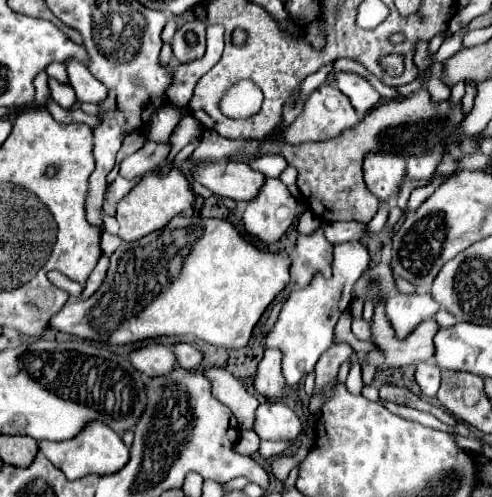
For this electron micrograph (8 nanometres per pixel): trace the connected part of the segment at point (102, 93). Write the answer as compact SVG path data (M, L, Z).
M70 59L66 63L66 71L68 71L68 81L72 85L72 89L76 91L78 101L88 101L88 103L100 103L106 97L106 87L104 83L100 83L88 69L84 63L80 63L78 59Z

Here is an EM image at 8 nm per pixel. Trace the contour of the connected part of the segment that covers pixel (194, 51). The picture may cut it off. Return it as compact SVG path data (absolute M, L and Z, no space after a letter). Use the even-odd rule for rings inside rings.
M184 25L182 29L178 29L176 37L172 39L172 49L180 63L202 59L206 51L204 25Z

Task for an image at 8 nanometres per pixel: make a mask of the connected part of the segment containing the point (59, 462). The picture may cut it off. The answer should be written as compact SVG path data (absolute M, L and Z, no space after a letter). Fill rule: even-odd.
M88 423L88 427L84 427L84 431L80 431L80 435L76 435L76 439L68 439L68 441L60 441L60 443L40 441L38 447L40 447L40 453L44 453L52 461L52 465L62 469L62 473L70 481L80 479L90 473L96 473L96 475L116 473L130 459L130 451L124 445L124 441L120 439L120 435L116 431L112 431L110 427L104 427L104 423Z

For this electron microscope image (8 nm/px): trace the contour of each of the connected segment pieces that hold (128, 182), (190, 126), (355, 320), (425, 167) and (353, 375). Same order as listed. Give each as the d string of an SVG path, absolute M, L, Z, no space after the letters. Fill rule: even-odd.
M116 177L116 181L108 187L106 191L106 201L104 201L104 215L114 215L116 213L116 205L120 199L124 199L132 187L138 183L140 179L124 179L124 177Z
M183 116L169 138L172 147L167 159L173 160L184 146L201 136L202 130L202 124L194 116Z
M352 315L352 333L354 333L358 339L366 341L366 339L370 339L370 325L368 325L362 317L354 317L354 315Z
M432 151L432 153L425 153L420 156L419 154L410 155L406 167L408 176L416 180L430 179L441 160L442 151Z
M352 355L350 357L350 373L348 373L348 379L346 379L346 387L348 387L348 391L352 391L354 395L358 395L360 393L360 389L362 389L362 367L360 367L360 357L358 355Z

